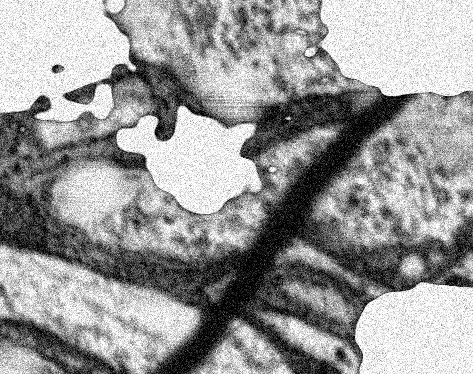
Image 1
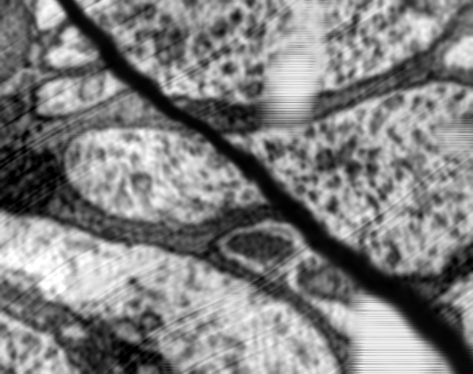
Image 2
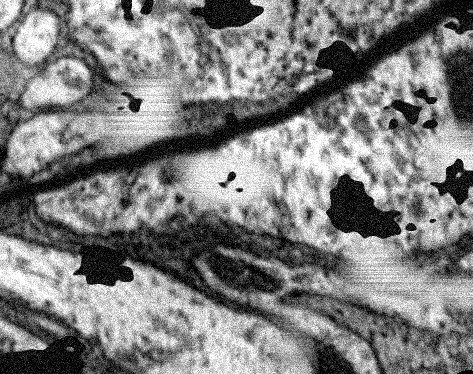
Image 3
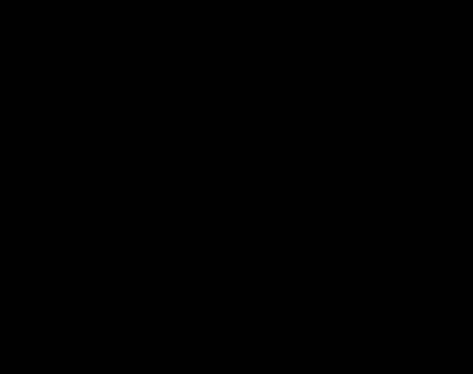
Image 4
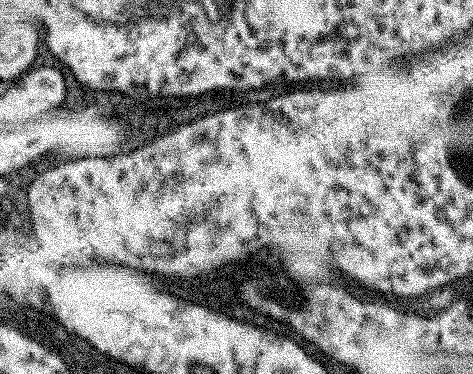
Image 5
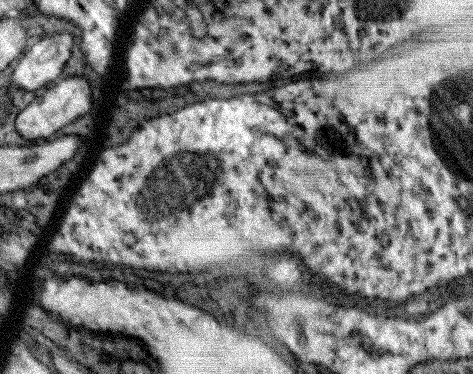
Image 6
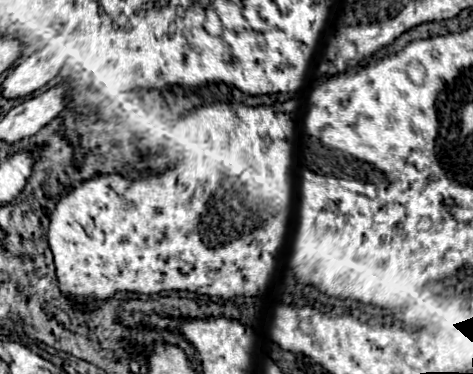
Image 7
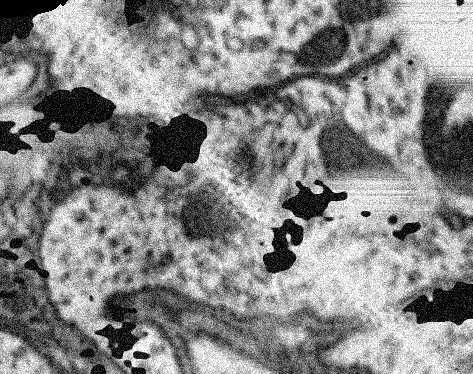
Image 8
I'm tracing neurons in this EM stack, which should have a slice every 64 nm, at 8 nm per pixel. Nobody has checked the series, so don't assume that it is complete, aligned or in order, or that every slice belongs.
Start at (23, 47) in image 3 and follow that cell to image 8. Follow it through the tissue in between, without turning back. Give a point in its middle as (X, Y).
(8, 83)

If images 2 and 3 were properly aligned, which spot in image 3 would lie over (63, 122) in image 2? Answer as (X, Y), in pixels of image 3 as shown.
(45, 169)

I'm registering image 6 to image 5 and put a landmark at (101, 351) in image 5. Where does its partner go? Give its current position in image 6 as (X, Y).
(68, 335)

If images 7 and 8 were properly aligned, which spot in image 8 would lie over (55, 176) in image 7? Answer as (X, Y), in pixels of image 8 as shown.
(45, 175)

